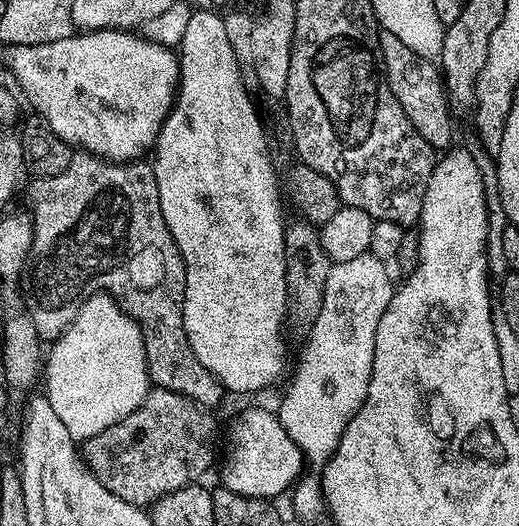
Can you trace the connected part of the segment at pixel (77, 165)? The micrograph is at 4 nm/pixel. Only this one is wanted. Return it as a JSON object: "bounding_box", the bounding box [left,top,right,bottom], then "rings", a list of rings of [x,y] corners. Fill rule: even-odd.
{"bounding_box":[24,152,224,408],"rings":[[[74,152],[71,153],[68,168],[64,168],[60,176],[43,178],[37,185],[32,209],[34,238],[28,259],[30,279],[26,284],[24,282],[24,297],[39,338],[61,338],[93,294],[109,294],[126,315],[138,321],[146,345],[151,383],[159,390],[171,390],[188,396],[201,406],[214,408],[224,397],[224,391],[216,376],[210,374],[200,360],[196,360],[186,333],[182,331],[186,269],[176,248],[176,240],[172,240],[172,232],[168,232],[168,224],[164,224],[164,216],[160,212],[153,165],[146,160],[111,162],[96,154]]]}

